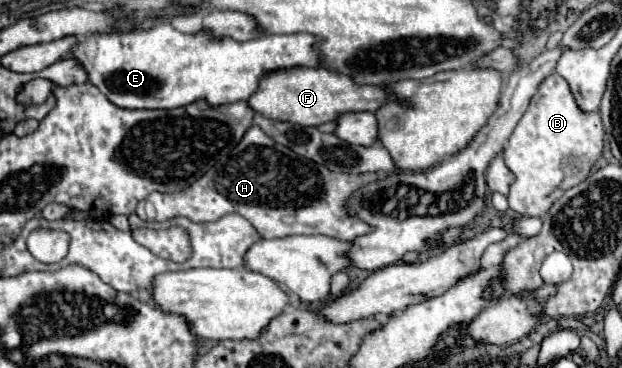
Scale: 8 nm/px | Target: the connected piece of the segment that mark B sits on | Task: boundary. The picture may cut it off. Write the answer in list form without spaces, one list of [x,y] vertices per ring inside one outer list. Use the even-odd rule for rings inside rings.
[[[558,74],[548,76],[542,82],[542,86],[538,88],[538,92],[534,94],[534,98],[530,100],[526,114],[514,128],[514,132],[508,140],[508,146],[504,148],[506,166],[516,176],[516,182],[510,186],[510,194],[508,194],[510,208],[514,212],[518,212],[520,216],[544,216],[550,210],[550,206],[554,204],[554,200],[558,200],[560,192],[564,192],[588,178],[594,164],[600,160],[602,152],[604,152],[604,128],[602,128],[600,114],[598,112],[582,112],[574,100],[566,80]]]

